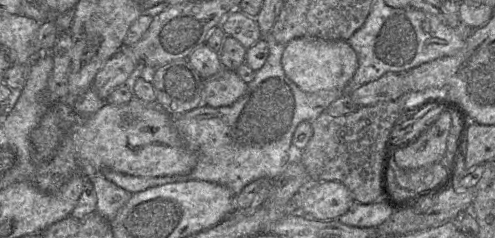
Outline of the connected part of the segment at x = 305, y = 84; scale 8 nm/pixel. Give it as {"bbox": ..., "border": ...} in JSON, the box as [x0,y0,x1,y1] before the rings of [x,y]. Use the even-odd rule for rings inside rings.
{"bbox":[281,37,358,93],"border":[[[310,37],[289,41],[284,47],[281,63],[285,75],[307,93],[344,89],[358,68],[357,54],[347,41]]]}

